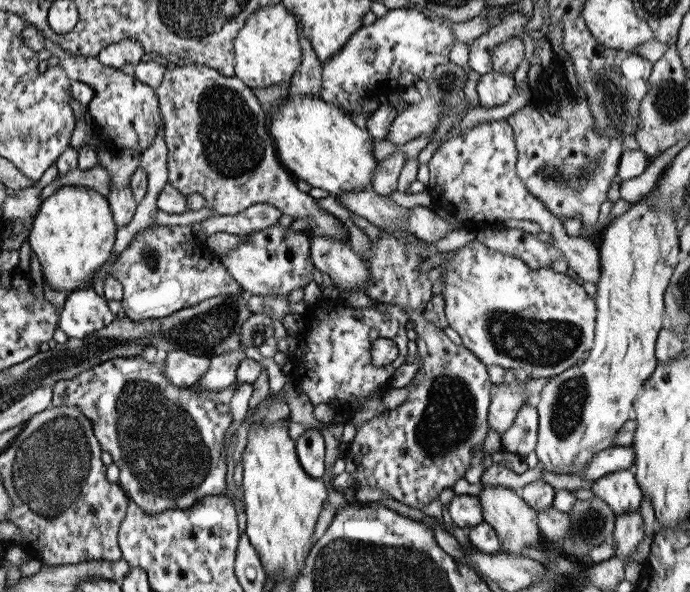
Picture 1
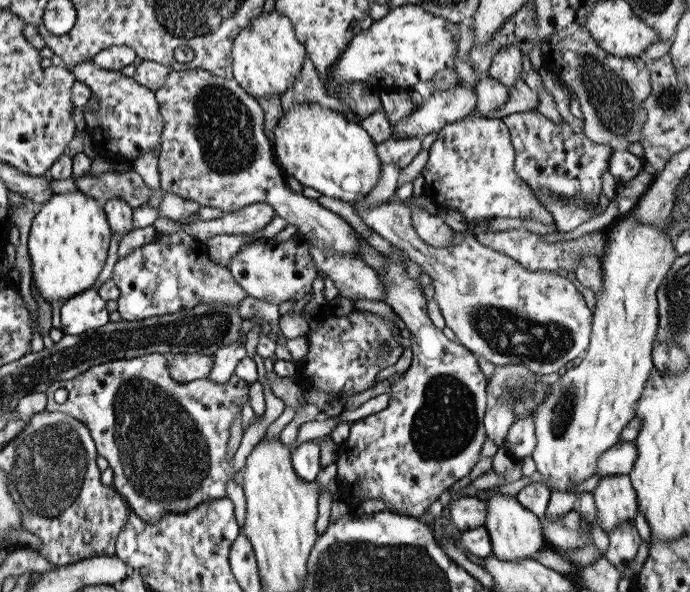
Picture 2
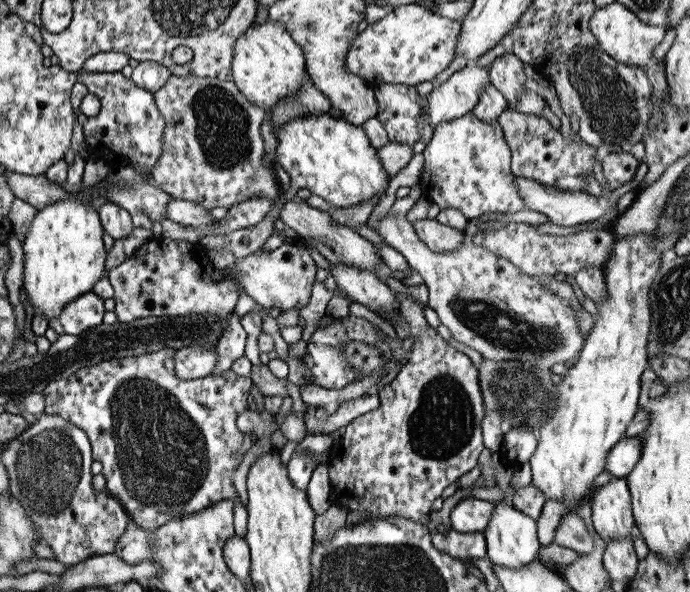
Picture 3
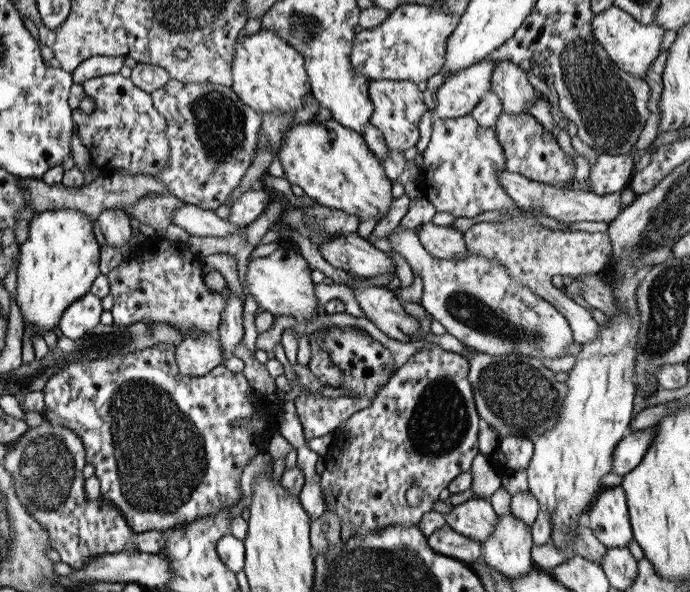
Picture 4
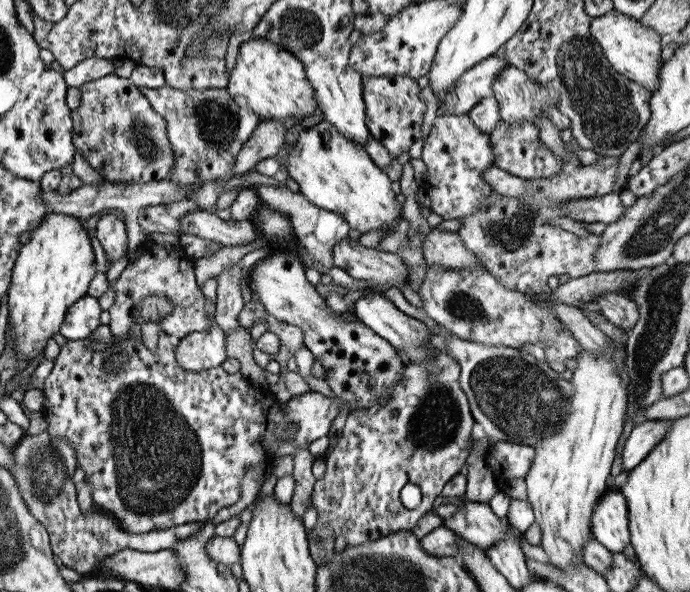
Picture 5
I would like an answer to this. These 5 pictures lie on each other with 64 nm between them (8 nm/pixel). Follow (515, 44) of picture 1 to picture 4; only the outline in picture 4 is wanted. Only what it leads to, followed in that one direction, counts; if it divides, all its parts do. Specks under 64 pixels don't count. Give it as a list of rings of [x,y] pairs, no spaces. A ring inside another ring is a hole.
[[[509,60],[496,61],[491,72],[490,91],[501,101],[505,113],[525,113],[527,105],[544,98],[527,81],[525,71]]]

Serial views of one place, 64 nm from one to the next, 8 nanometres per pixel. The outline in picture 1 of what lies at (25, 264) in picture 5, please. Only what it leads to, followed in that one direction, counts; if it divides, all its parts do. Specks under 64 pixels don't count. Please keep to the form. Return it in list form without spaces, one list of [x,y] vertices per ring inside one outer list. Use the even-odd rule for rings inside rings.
[[[63,186],[56,189],[38,206],[28,233],[28,244],[39,262],[42,282],[49,289],[69,294],[92,283],[91,277],[109,258],[115,238],[109,203],[99,191],[85,186]]]

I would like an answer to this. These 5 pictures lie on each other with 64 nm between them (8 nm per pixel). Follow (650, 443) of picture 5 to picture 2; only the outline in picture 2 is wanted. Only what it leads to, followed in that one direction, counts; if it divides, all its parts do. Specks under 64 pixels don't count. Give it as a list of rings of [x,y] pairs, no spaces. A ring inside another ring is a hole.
[[[618,442],[600,454],[594,465],[592,476],[629,474],[635,460],[636,451],[632,442]]]

